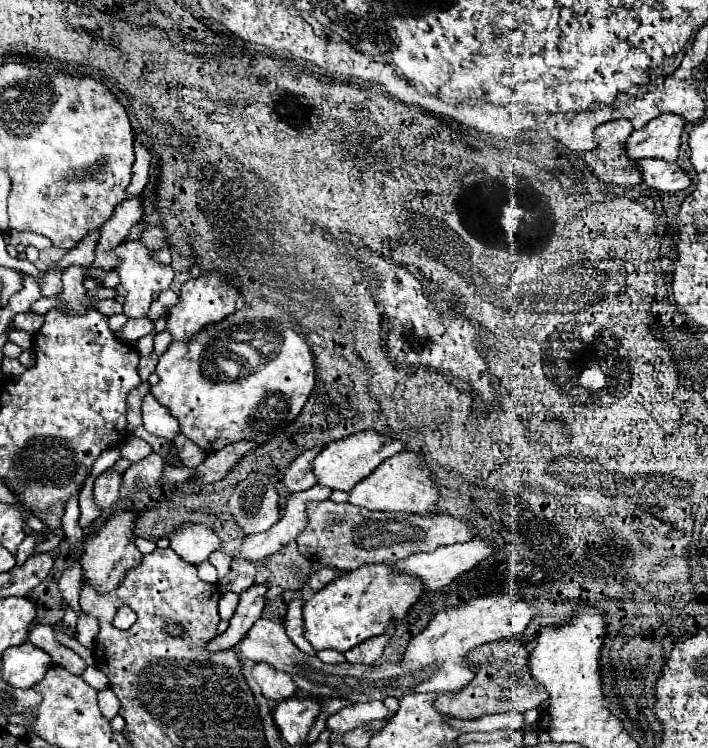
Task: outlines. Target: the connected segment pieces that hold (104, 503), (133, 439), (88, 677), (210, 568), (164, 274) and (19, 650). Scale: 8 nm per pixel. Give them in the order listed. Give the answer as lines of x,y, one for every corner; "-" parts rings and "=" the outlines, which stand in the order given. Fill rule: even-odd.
107,470
95,480
95,504
101,512
109,510
117,500
119,500
119,484
121,484
121,474
=
127,436
127,438
119,444
119,450
121,450
121,456
123,456
125,460
129,460
131,464
133,464
133,462
139,462
141,458
147,458
147,456
153,452
151,446
149,446
145,440
137,438
137,436
=
87,666
81,678
83,678
89,686
93,686
95,690
103,690
103,688
107,688
107,686
109,686
107,676
105,676
99,668
95,668
95,666
=
207,560
197,566
198,577
207,583
217,583
218,574
215,567
=
137,240
137,242
123,242
119,248
115,248
115,254
121,256
121,266
115,268
115,272
121,278
121,286
127,290
125,302
123,302
123,314
127,318
143,318
149,312
149,306
153,302
153,294
167,290
173,282
173,270
169,266
157,264
149,258
149,250
=
29,642
21,646
11,646
3,652
1,660
1,678
13,688
31,688
43,676
45,670
51,666
51,656
31,646

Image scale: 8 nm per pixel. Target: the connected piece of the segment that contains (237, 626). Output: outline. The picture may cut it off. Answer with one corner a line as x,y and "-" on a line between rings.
255,584
241,594
239,606
229,622
229,628
207,644
209,652
231,650
241,642
241,638
247,634
249,626
253,626
253,622
261,616
261,610
265,604
265,592
267,592
267,584

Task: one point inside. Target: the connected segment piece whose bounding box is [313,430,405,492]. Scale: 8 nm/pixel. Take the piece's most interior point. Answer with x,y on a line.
339,466

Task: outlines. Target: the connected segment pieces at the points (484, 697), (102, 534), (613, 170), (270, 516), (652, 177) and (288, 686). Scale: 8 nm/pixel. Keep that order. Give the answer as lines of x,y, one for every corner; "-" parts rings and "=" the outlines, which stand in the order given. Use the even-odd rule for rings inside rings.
517,640
495,641
477,646
467,656
467,662
475,670
475,678
467,686
463,686
463,690
439,692
437,700
433,702
435,710
461,720
477,720
485,714
525,712
539,708
549,694
527,672
527,656
529,652
=
121,512
121,514
113,514
111,520
105,522
105,526
101,526
93,536
89,536
87,544
85,544
85,556
81,560
83,566
83,578
93,582
93,586
99,592
109,592
113,590
125,576
125,572
137,564
141,564
141,552
135,548
133,544
133,526
135,526
135,514
131,512
=
625,118
605,122
597,128
599,144
587,152
583,160
599,182
625,188
639,184
637,162
625,156
625,140
631,132
633,128
629,128
629,120
=
251,472
235,486
229,510
245,536
269,530
279,518
279,494
261,472
=
641,160
641,178
647,188
659,190
659,192
677,192
691,184
689,176
679,168
677,162
661,162
661,160
=
255,664
253,670
251,670
251,676
259,684
265,698
285,700
285,698
291,698
297,692
297,688
295,688
293,680
289,678
289,674
279,672
269,664

